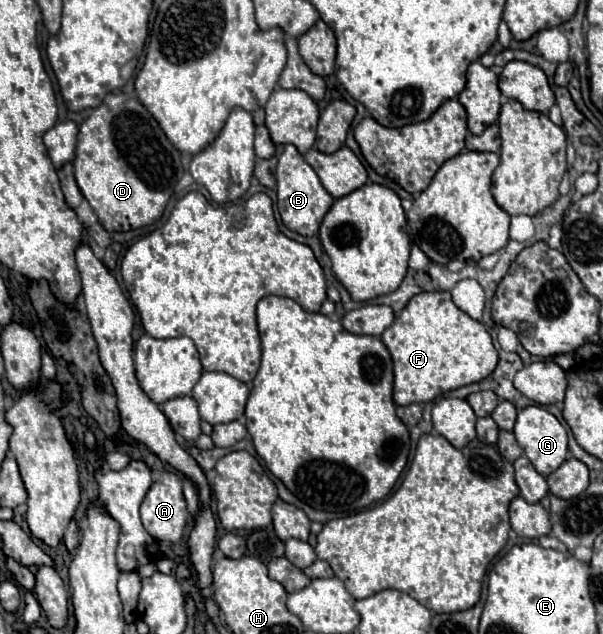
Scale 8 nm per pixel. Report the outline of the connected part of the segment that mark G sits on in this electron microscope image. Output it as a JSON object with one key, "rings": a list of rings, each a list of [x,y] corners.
{"rings":[[[526,406],[518,412],[516,426],[514,426],[514,436],[532,462],[532,466],[538,470],[542,476],[550,476],[566,458],[568,458],[568,432],[566,428],[558,422],[554,414],[540,406]]]}

